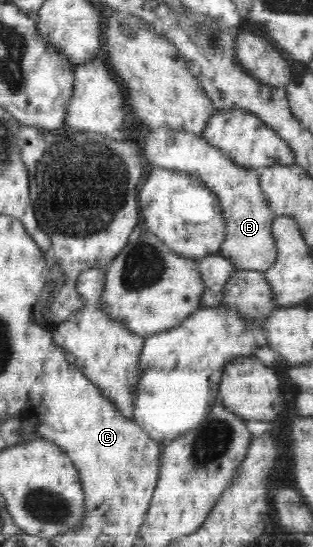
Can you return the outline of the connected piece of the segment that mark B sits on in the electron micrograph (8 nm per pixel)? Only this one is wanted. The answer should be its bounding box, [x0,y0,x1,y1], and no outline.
[142,128,276,272]

